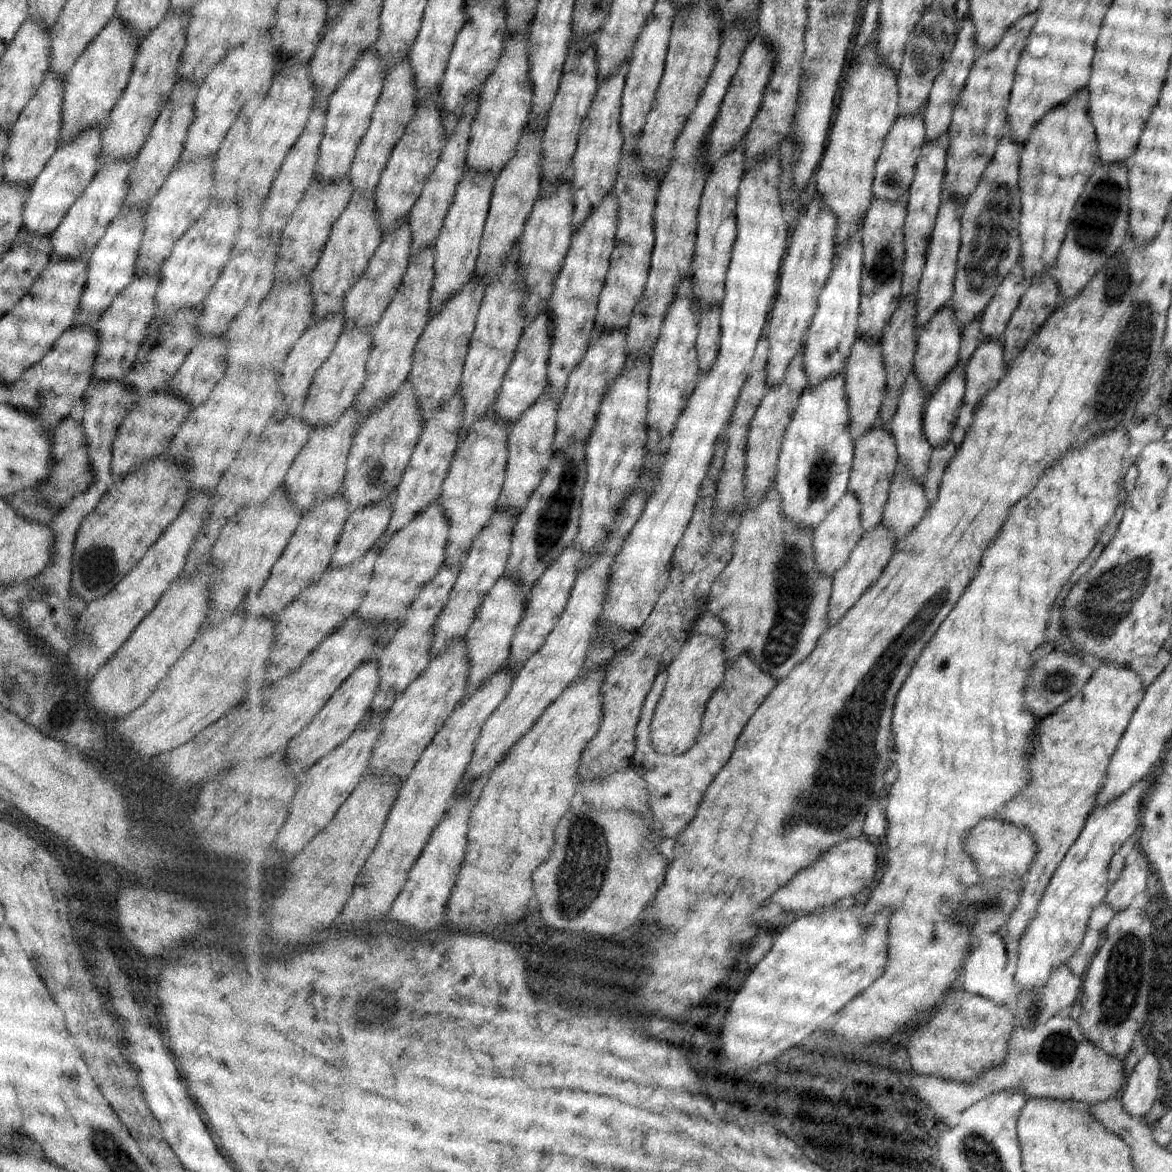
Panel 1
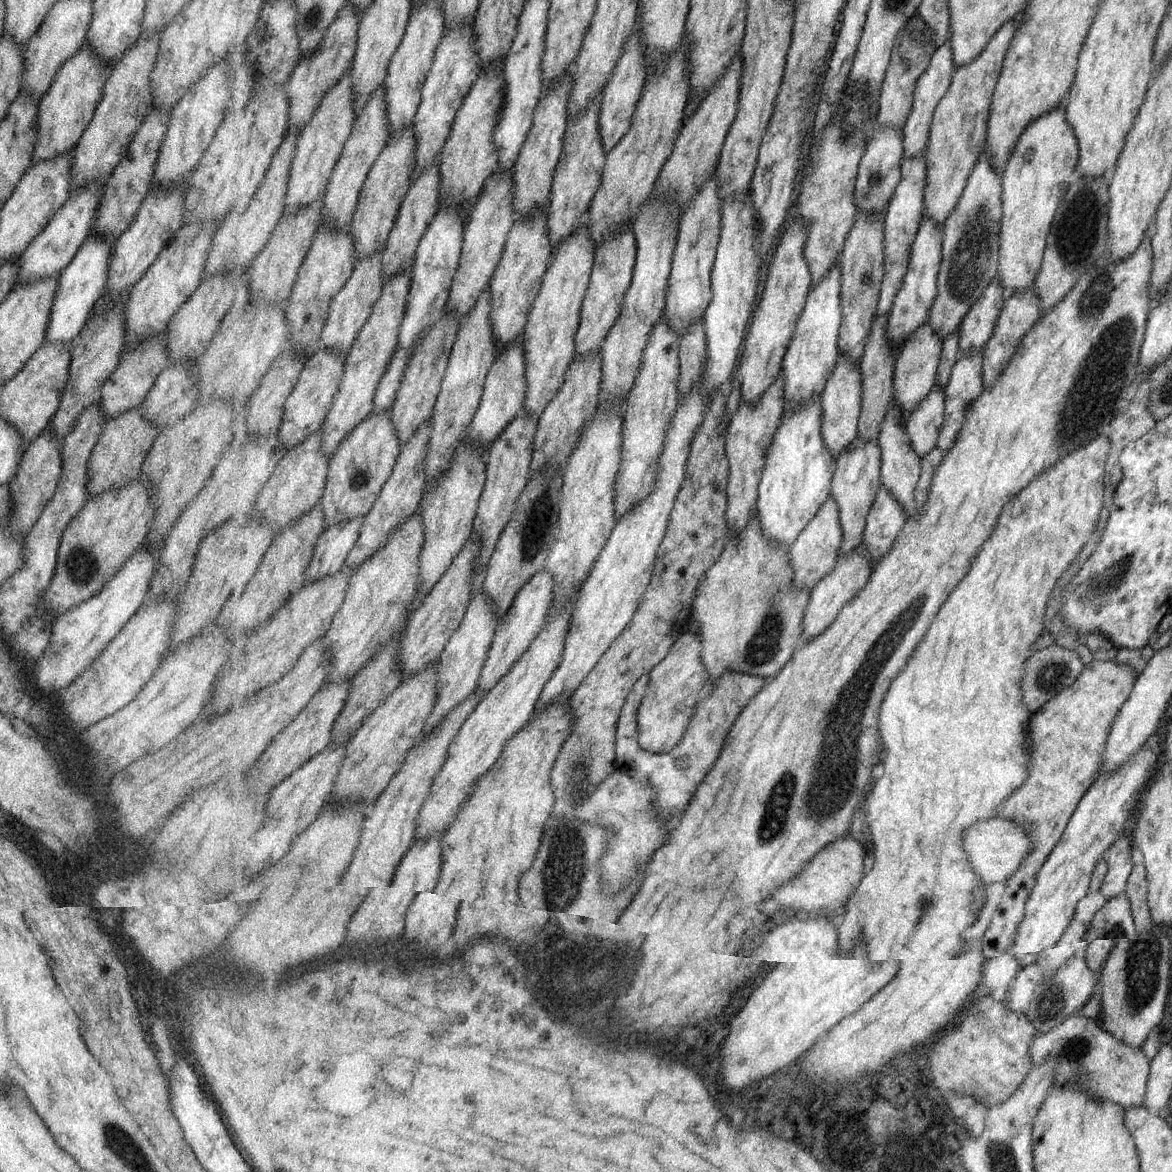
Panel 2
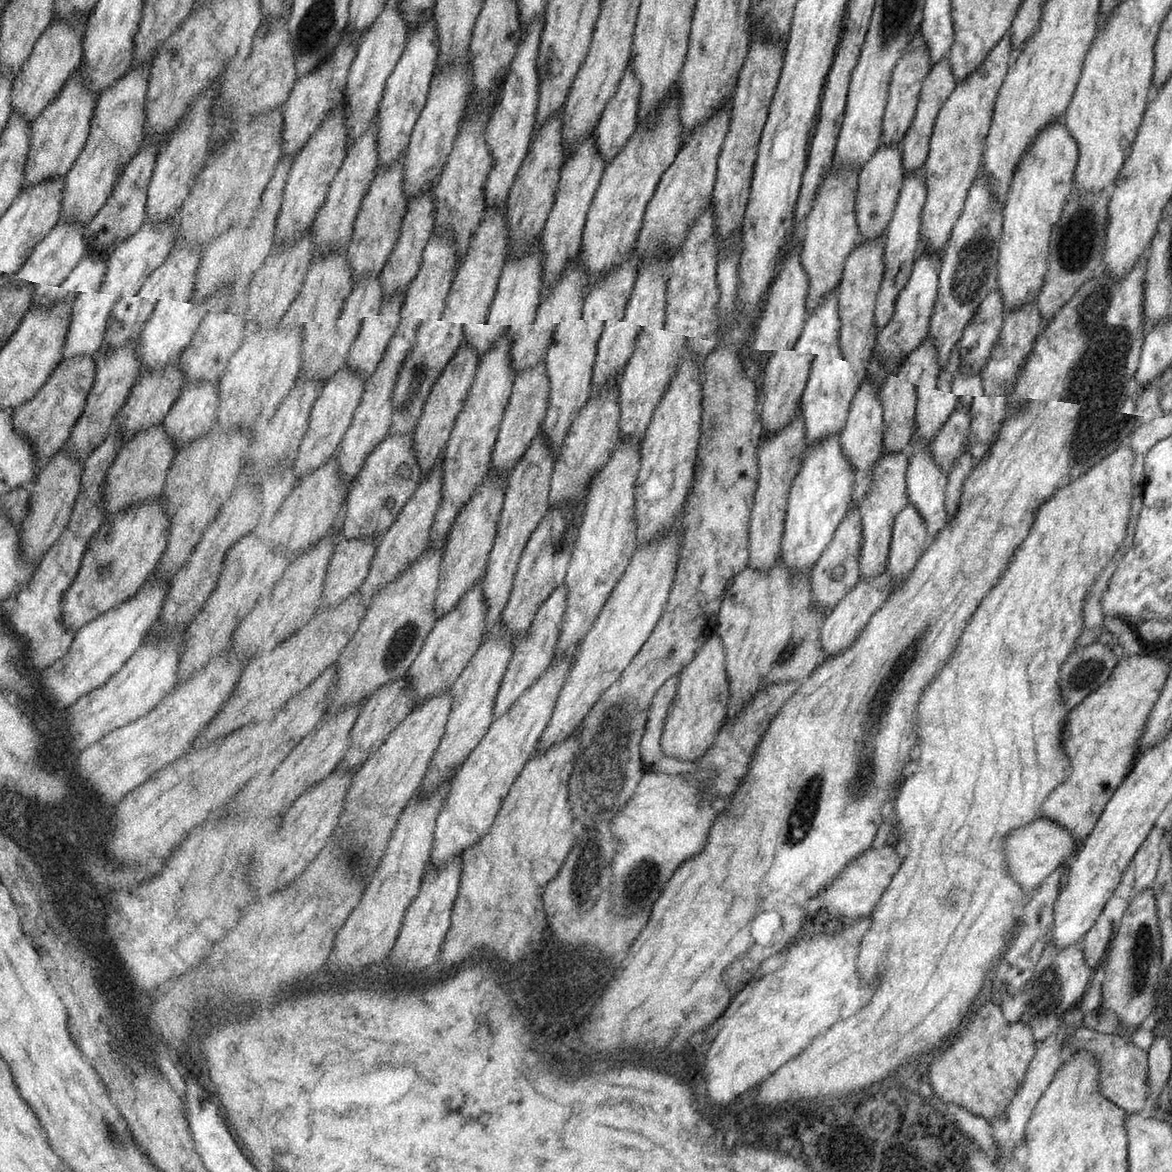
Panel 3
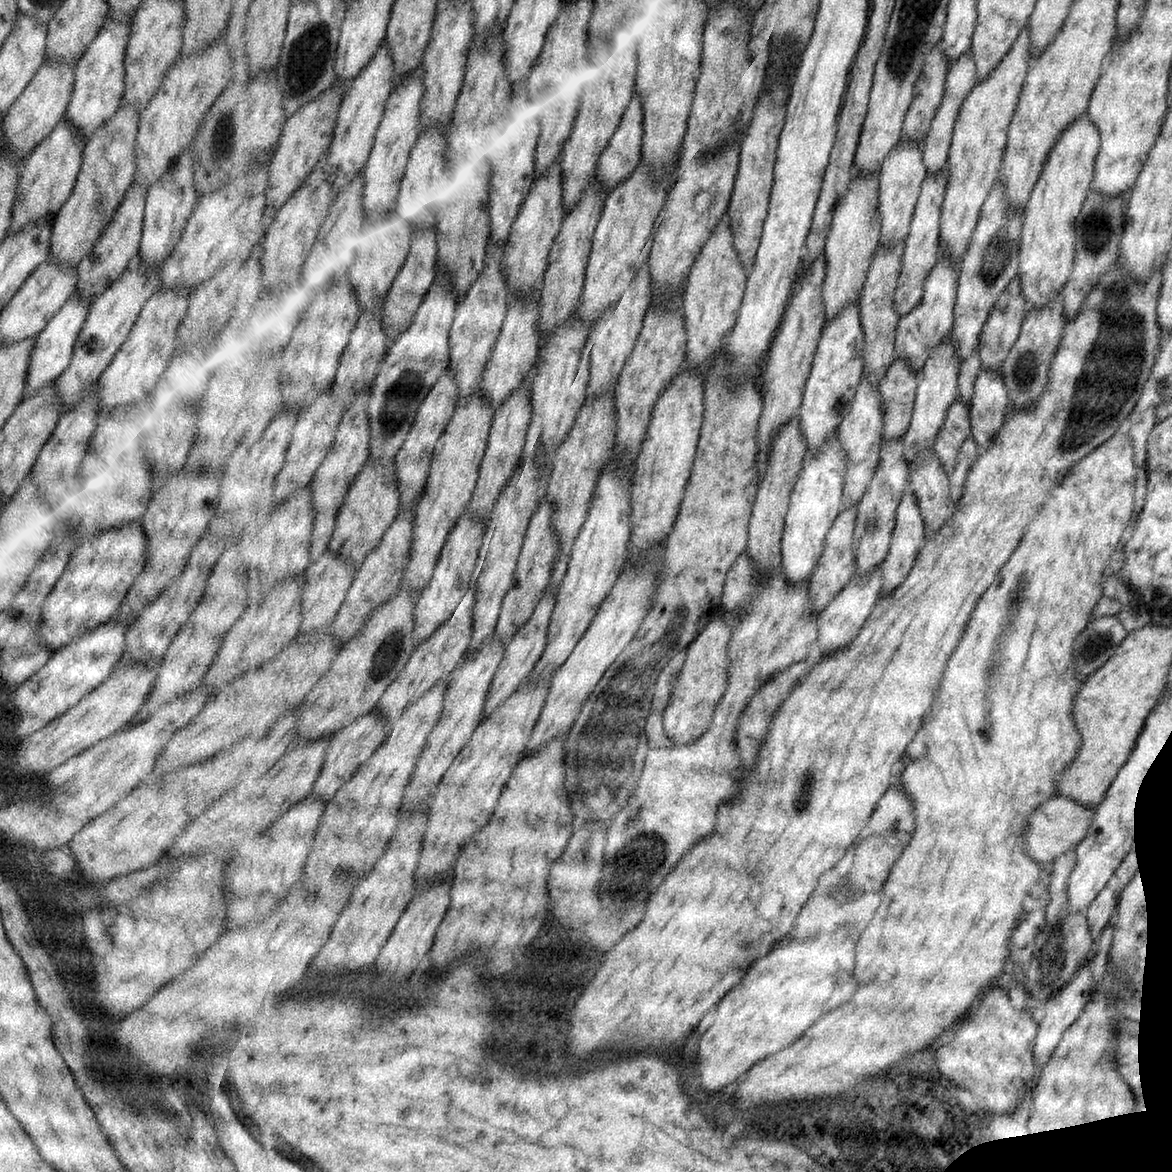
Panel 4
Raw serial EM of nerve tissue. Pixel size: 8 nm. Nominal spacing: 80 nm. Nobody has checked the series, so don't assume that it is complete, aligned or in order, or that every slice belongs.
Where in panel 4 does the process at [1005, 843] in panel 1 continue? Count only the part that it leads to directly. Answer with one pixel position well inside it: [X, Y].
[1058, 826]

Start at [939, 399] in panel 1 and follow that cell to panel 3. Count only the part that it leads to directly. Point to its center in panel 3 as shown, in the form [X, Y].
[951, 444]

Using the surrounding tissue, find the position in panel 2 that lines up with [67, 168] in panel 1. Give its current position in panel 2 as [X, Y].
[51, 167]

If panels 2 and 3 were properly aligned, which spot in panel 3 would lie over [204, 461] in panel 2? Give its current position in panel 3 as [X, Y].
[231, 463]

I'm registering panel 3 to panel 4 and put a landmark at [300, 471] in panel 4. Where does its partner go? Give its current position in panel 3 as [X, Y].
[311, 464]

